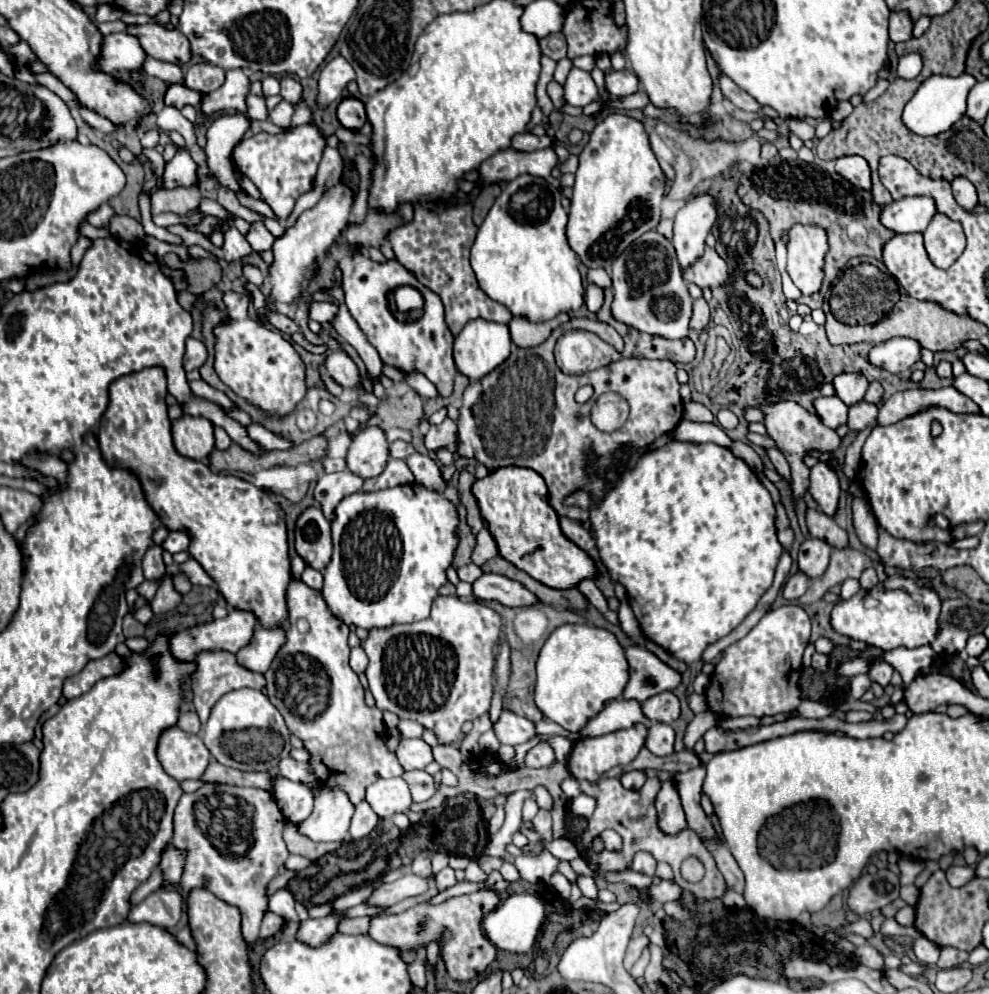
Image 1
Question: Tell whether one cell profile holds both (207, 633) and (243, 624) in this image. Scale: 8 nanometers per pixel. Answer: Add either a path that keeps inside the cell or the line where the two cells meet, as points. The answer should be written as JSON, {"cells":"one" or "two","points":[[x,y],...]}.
{"cells":"one","points":[[225,625]]}

